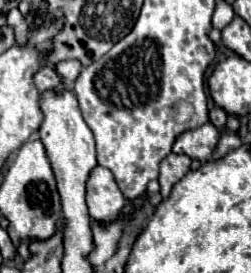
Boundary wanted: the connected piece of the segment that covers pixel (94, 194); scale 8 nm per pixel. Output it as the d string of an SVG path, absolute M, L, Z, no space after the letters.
M95 166L87 180L87 194L85 194L89 214L99 222L111 222L117 218L119 210L125 206L125 196L121 194L113 174L103 168Z

